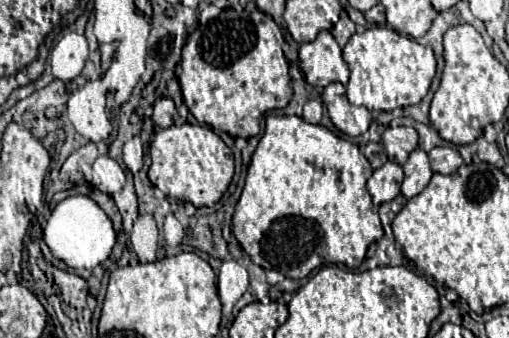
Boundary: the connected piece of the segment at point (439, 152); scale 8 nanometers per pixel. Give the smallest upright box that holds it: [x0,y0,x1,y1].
[429,147,463,175]

